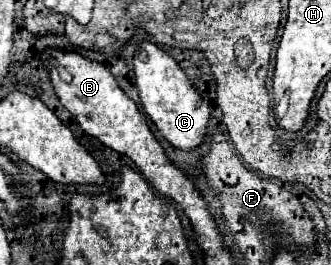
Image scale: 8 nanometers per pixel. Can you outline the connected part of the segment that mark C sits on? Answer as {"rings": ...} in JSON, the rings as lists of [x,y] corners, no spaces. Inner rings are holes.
{"rings":[[[143,40],[133,56],[133,72],[135,72],[135,82],[137,82],[143,110],[161,130],[165,140],[183,150],[191,150],[199,146],[205,136],[211,108],[203,100],[203,96],[193,88],[193,84],[179,68],[179,64],[157,44]]]}

